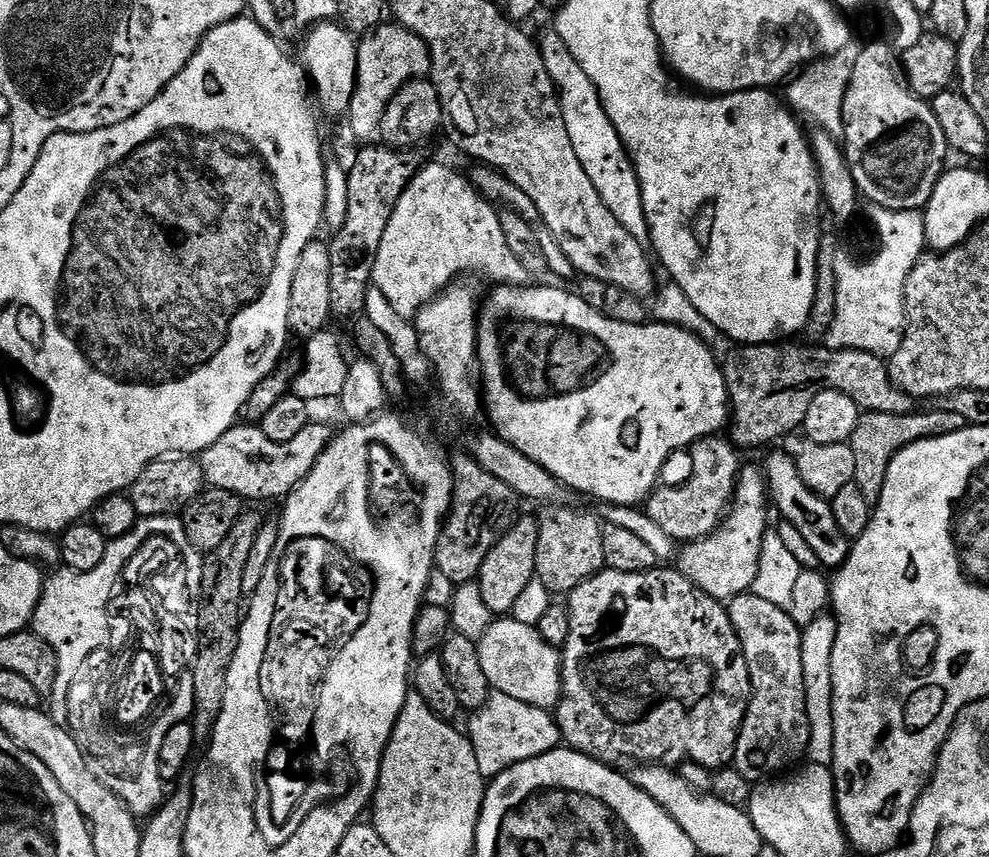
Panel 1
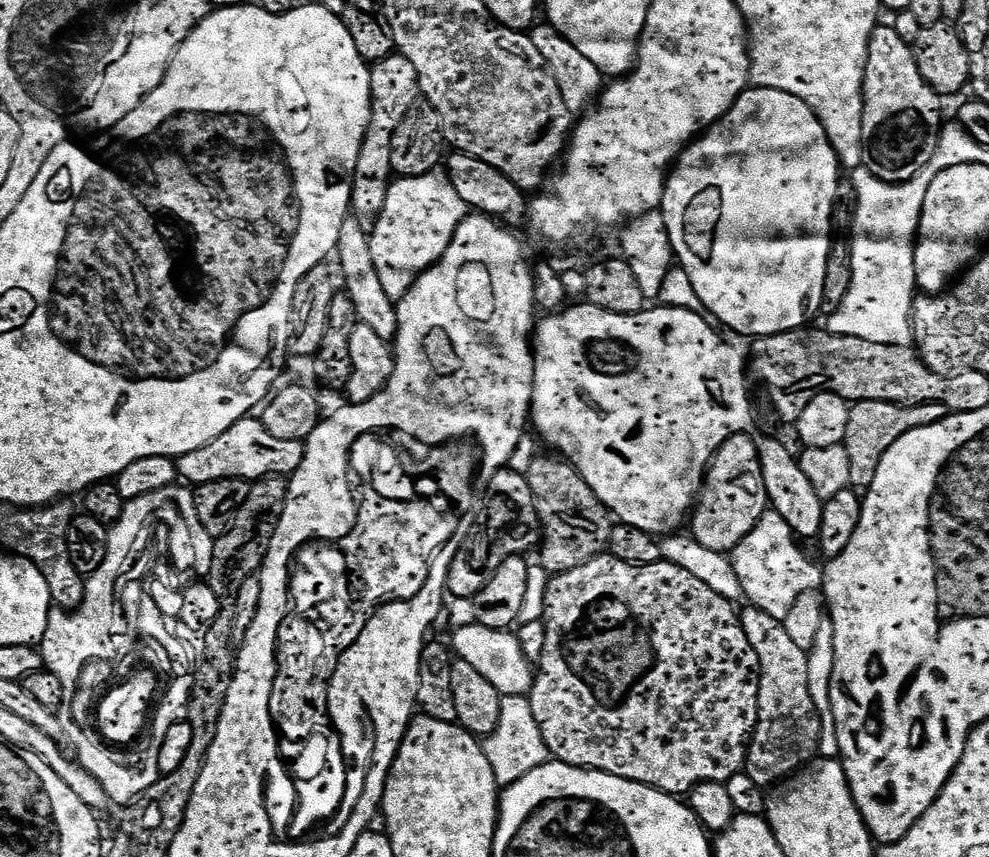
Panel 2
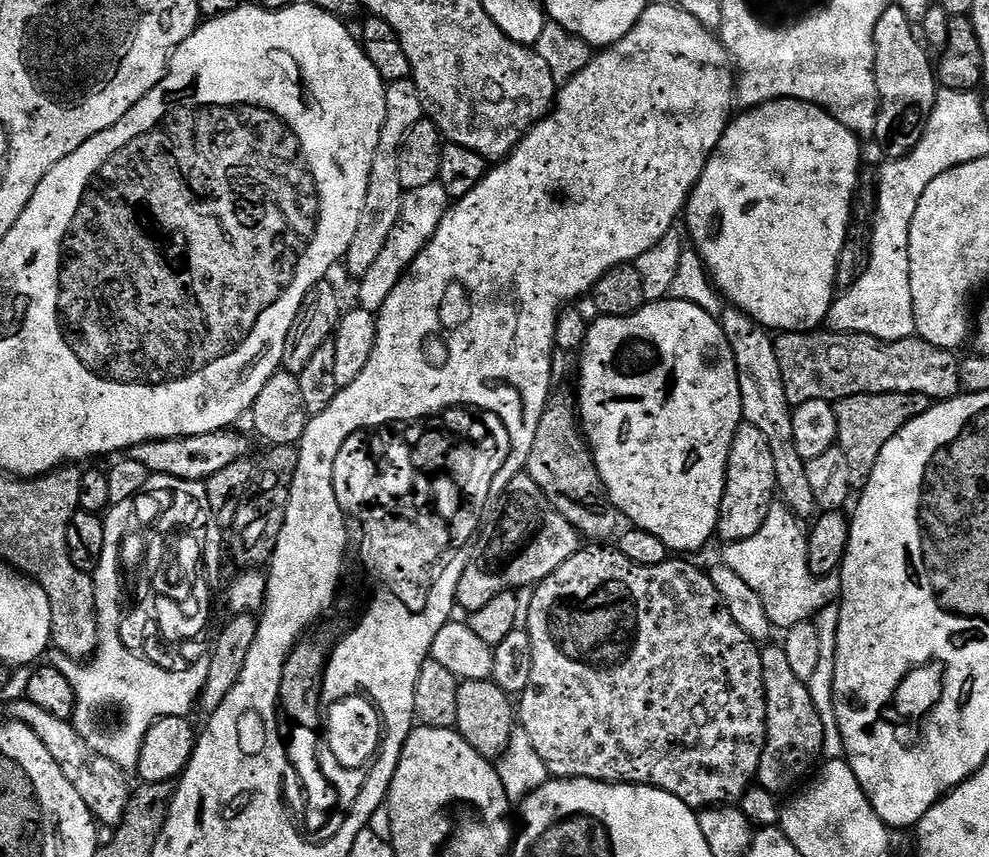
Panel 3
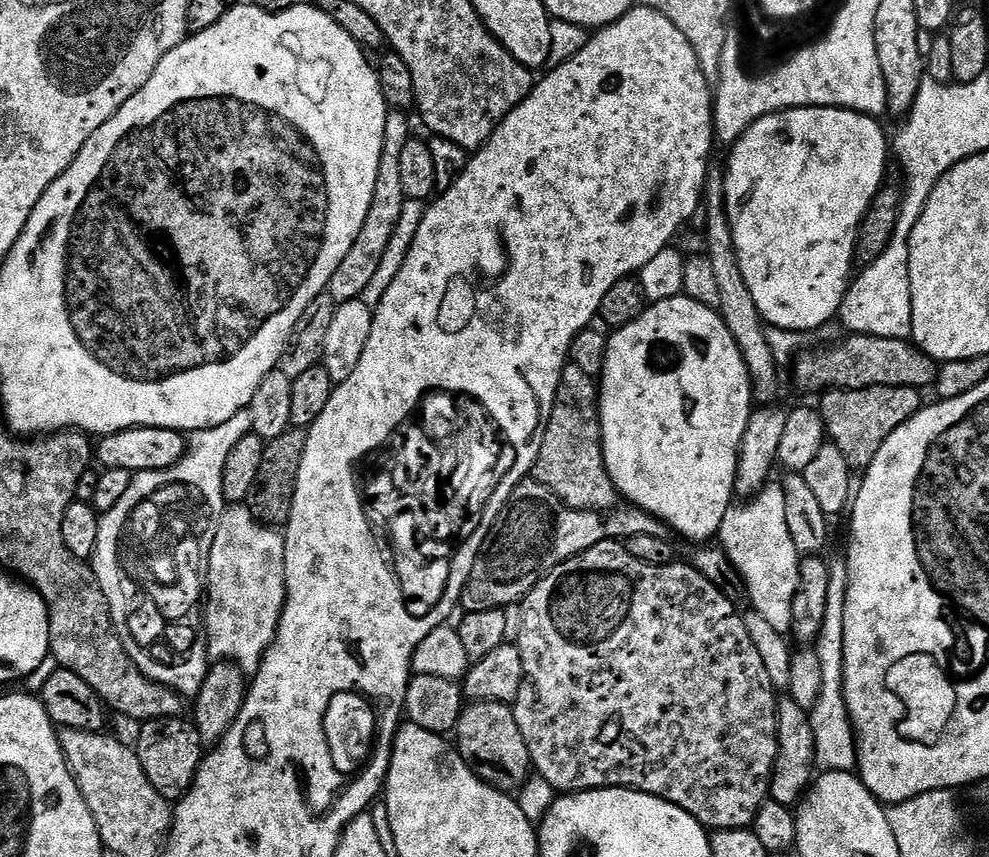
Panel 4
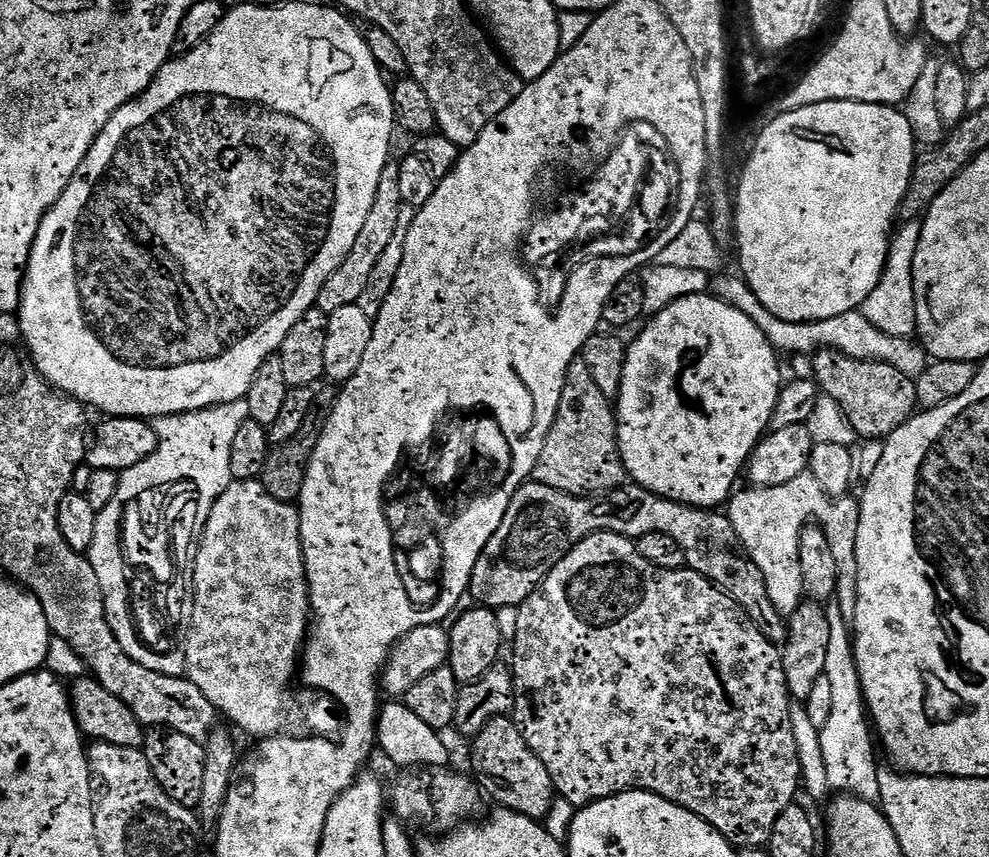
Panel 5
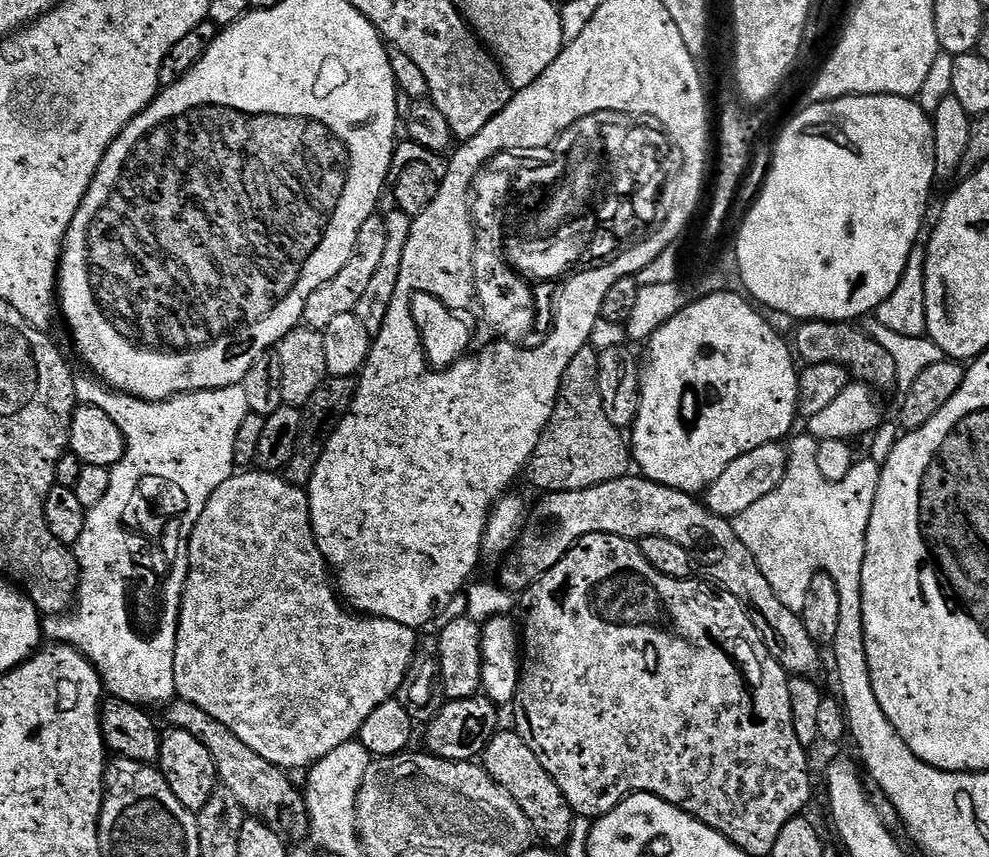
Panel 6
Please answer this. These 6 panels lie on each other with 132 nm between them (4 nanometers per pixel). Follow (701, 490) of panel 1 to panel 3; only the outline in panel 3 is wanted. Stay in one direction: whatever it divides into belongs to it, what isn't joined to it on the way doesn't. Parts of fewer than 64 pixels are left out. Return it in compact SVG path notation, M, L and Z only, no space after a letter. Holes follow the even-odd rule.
M741 423L728 455L726 486L722 494L716 536L719 539L722 538L721 541L733 544L758 534L758 530L762 530L762 522L766 522L766 514L770 514L777 496L774 453L770 450L770 442L766 442L766 438L763 436L762 430L758 430L758 426Z

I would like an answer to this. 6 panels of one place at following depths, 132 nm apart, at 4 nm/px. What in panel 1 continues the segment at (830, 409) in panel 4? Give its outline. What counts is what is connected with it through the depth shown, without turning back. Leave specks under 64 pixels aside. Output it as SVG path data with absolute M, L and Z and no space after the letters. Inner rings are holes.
M940 406L933 412L913 410L906 414L886 414L885 412L864 412L850 441L854 450L854 482L866 494L866 502L876 505L882 498L882 486L886 482L886 470L890 462L901 450L915 440L925 440L931 436L954 434L969 427L962 414L954 414L946 406Z

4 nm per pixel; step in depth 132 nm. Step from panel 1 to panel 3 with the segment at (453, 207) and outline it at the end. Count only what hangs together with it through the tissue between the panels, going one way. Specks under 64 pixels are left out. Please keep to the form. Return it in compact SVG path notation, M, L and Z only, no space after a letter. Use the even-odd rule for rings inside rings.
M439 182L405 191L398 226L394 226L394 231L390 234L390 238L386 241L386 246L382 249L381 256L374 262L374 266L370 266L370 270L366 270L366 274L359 277L359 307L366 309L367 312L379 313L386 298L390 298L390 290L394 290L394 286L407 272L408 267L419 258L421 250L434 238L449 207L450 198Z

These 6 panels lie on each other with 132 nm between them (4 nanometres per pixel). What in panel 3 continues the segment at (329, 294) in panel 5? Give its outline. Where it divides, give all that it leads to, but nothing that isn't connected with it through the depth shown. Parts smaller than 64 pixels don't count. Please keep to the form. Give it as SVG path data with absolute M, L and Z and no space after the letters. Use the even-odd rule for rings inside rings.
M411 78L391 81L385 87L384 93L386 94L386 122L378 138L378 148L370 170L370 186L366 186L366 206L362 206L358 218L358 230L354 233L354 242L350 242L350 250L343 259L343 263L348 264L348 272L353 278L364 276L366 270L374 266L374 262L381 256L386 241L394 231L394 226L398 226L406 191L402 186L402 178L398 178L400 148L404 145L404 139L409 130L426 116L426 105L420 99L420 91L417 90L416 83Z

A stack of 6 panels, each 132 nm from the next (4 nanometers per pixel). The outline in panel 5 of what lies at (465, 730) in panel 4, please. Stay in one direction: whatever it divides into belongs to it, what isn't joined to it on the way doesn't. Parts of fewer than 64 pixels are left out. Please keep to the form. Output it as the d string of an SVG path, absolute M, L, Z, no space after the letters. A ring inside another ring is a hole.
M508 716L494 718L474 737L471 744L471 771L477 785L487 795L489 792L499 807L508 808L531 820L543 821L554 799L550 770L546 770L538 754L526 746L526 738L522 738L515 720Z

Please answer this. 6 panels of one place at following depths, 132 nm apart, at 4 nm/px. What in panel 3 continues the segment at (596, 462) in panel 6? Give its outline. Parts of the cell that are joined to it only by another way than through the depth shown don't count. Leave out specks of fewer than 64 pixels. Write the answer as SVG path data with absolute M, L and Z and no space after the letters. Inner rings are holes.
M557 387L549 396L542 422L538 422L538 434L534 434L526 475L538 482L554 510L558 510L558 514L562 514L581 537L588 539L589 536L592 542L608 542L612 535L612 539L617 535L622 517L598 474L598 466L582 431L576 393L571 387Z

